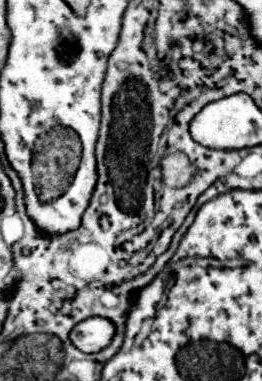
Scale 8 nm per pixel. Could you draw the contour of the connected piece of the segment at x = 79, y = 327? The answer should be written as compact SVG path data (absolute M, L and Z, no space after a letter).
M100 316L82 320L70 332L72 344L84 354L92 354L92 352L106 348L110 344L112 336L114 336L114 324Z

